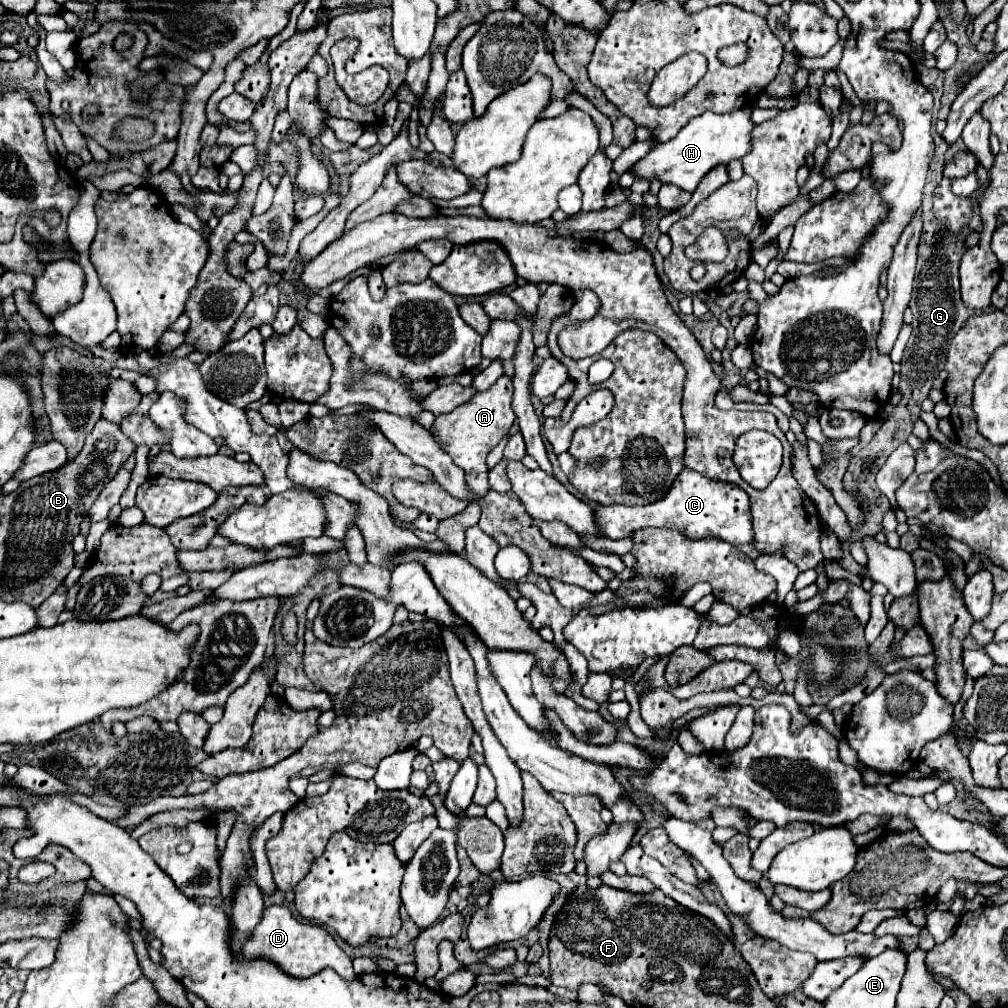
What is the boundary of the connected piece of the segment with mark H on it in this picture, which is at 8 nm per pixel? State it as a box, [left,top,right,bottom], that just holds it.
[632,106,754,192]

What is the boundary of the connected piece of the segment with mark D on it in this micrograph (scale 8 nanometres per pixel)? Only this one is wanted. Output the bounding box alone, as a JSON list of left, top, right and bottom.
[242,906,352,980]

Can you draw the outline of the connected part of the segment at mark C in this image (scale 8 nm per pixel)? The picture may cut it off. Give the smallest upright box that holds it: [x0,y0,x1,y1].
[594,470,752,546]

